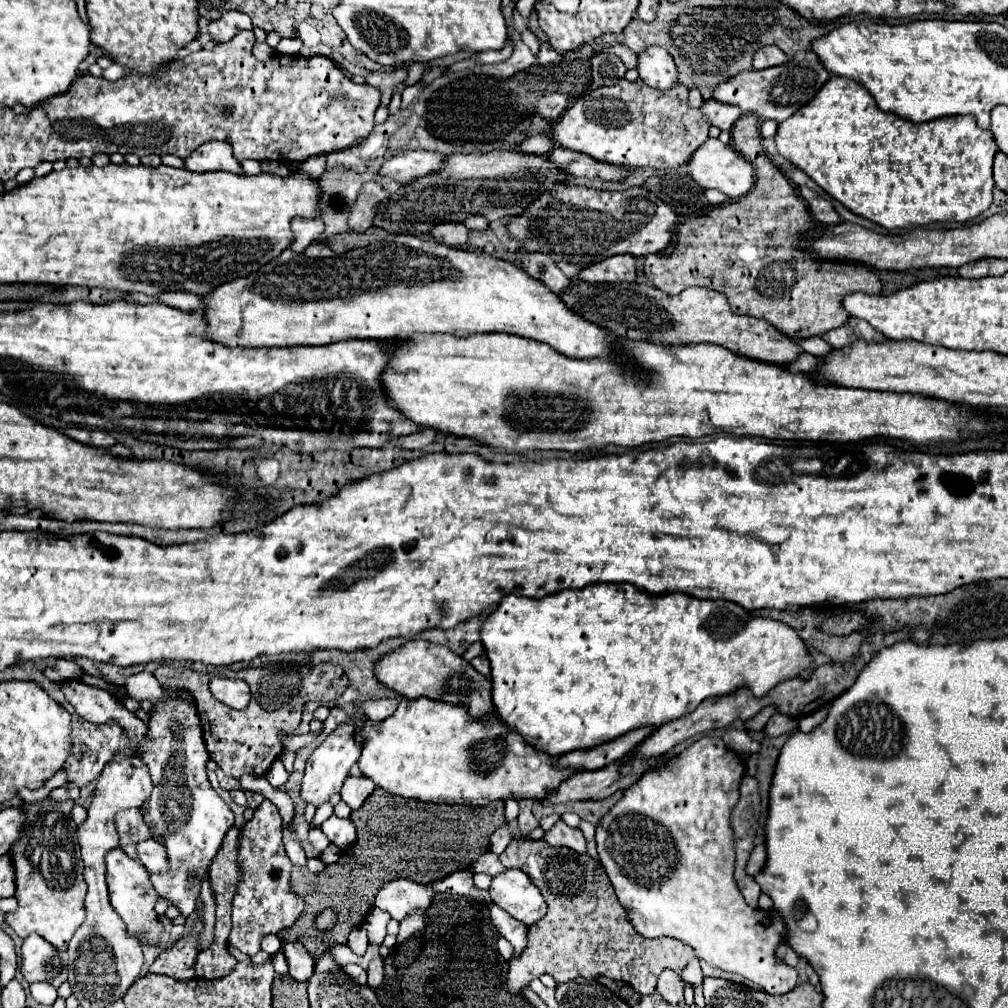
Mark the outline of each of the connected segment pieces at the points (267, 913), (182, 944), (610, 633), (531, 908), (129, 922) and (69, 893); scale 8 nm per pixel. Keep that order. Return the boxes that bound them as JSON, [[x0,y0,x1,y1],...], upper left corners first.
[[228,799,304,955],[150,909,204,981],[482,583,812,755],[488,869,548,925],[106,847,162,945],[6,799,86,949]]

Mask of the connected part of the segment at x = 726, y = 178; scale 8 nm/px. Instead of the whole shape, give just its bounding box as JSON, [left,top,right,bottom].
[688,139,754,199]

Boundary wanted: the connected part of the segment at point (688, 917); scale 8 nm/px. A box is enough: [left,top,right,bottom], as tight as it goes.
[596,737,798,995]

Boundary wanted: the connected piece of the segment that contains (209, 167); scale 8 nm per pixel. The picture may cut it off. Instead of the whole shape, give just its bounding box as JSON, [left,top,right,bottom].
[184,141,242,173]

